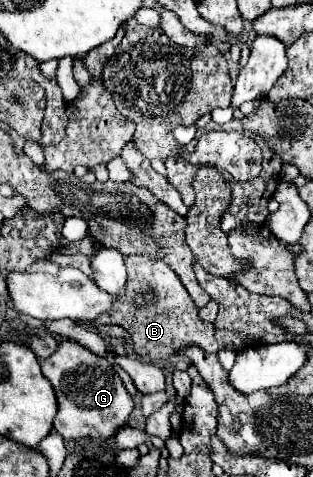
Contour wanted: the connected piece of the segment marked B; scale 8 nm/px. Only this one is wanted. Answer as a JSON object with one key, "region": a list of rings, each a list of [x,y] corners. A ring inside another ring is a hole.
{"region":[[[130,255],[130,257],[126,257],[126,269],[128,269],[128,281],[126,281],[126,293],[122,295],[122,301],[116,303],[100,319],[96,319],[94,323],[86,323],[86,325],[98,327],[104,323],[116,323],[116,325],[124,327],[132,337],[134,353],[148,357],[152,363],[166,361],[168,357],[176,355],[182,347],[190,347],[190,345],[198,345],[206,353],[218,353],[220,349],[230,349],[230,351],[244,349],[244,337],[240,333],[216,329],[210,323],[200,321],[198,309],[194,307],[188,291],[180,283],[178,275],[162,259]],[[144,289],[156,291],[158,303],[152,307],[146,307],[142,311],[134,311],[132,297],[134,297],[134,293],[140,293]]]}

